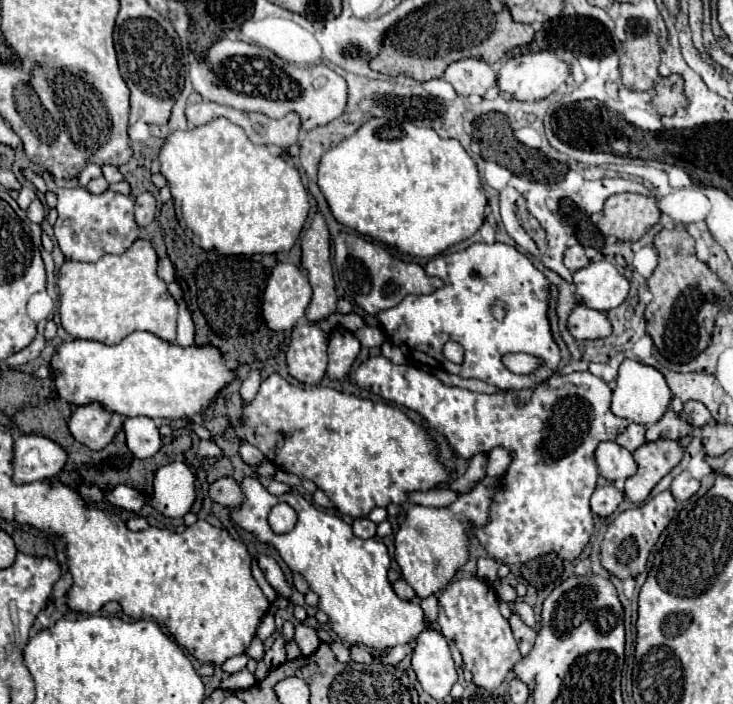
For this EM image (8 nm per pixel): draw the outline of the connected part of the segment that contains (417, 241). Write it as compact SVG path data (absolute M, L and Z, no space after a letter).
M370 119L364 125L360 125L356 129L354 135L346 137L344 141L340 141L336 147L332 147L330 151L326 151L318 163L318 187L322 191L322 195L326 197L326 203L334 215L334 219L359 233L362 236L374 239L376 243L388 245L392 249L396 249L402 255L410 255L410 257L436 257L440 253L446 252L446 249L472 237L476 231L480 230L482 223L486 220L487 215L490 213L488 199L484 195L484 189L480 185L480 177L478 177L478 167L472 161L472 157L464 151L464 147L456 141L456 139L442 139L438 137L438 133L434 129L424 129L424 127L416 127L408 121L404 123L392 123L388 119Z

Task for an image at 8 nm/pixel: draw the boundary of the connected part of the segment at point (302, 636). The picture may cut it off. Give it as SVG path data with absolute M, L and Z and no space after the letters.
M302 623L296 625L296 629L294 629L294 641L300 645L302 655L312 655L320 645L316 629L308 627L308 625L302 625Z

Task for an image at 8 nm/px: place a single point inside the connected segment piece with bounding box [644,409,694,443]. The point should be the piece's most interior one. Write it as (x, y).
(671, 426)

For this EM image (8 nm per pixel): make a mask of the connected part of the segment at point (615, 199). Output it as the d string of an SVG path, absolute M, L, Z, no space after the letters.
M620 193L606 199L602 209L602 219L596 223L598 231L604 237L616 237L618 241L638 241L650 227L654 227L660 219L660 209L654 197L644 197L636 193Z

